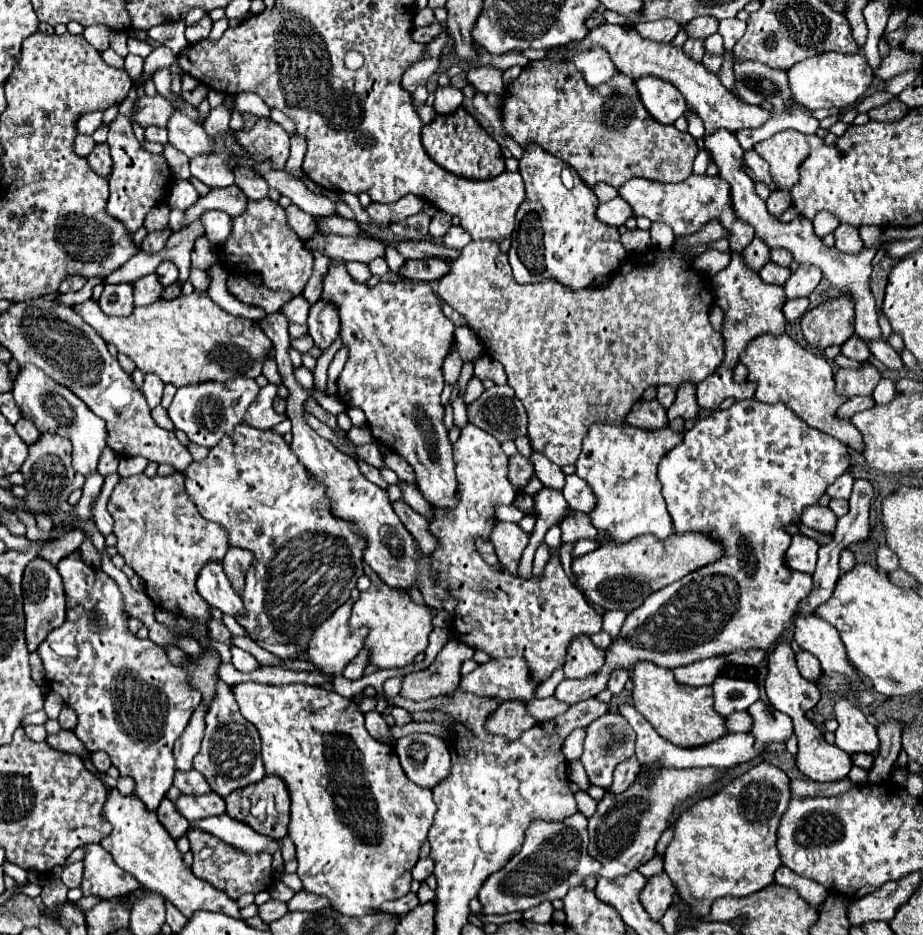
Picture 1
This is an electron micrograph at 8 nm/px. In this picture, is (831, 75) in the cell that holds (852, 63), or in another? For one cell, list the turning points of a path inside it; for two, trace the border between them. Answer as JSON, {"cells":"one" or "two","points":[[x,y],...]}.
{"cells":"one","points":[[841,69]]}

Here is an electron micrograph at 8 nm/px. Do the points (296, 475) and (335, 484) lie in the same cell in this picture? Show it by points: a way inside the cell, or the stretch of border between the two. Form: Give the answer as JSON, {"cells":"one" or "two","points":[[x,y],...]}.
{"cells":"two","points":[[290,445],[290,450],[306,467],[307,473],[314,480],[321,482],[325,486],[332,514],[336,518],[348,522],[351,529],[357,535]]}

